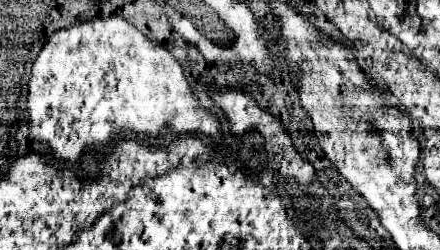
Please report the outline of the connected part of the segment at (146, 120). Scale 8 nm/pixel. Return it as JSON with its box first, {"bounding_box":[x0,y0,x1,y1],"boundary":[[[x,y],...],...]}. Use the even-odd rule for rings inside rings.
{"bounding_box":[27,16,225,164],"boundary":[[[119,16],[99,18],[95,22],[73,24],[55,30],[43,44],[37,60],[33,62],[27,94],[27,114],[31,140],[45,142],[51,148],[55,160],[79,164],[83,154],[93,146],[107,146],[111,142],[111,132],[133,130],[143,134],[157,134],[163,128],[171,128],[179,134],[201,132],[215,142],[225,142],[221,134],[221,122],[215,114],[199,104],[199,98],[191,92],[183,66],[167,50],[165,44],[151,42],[133,24]]]}

